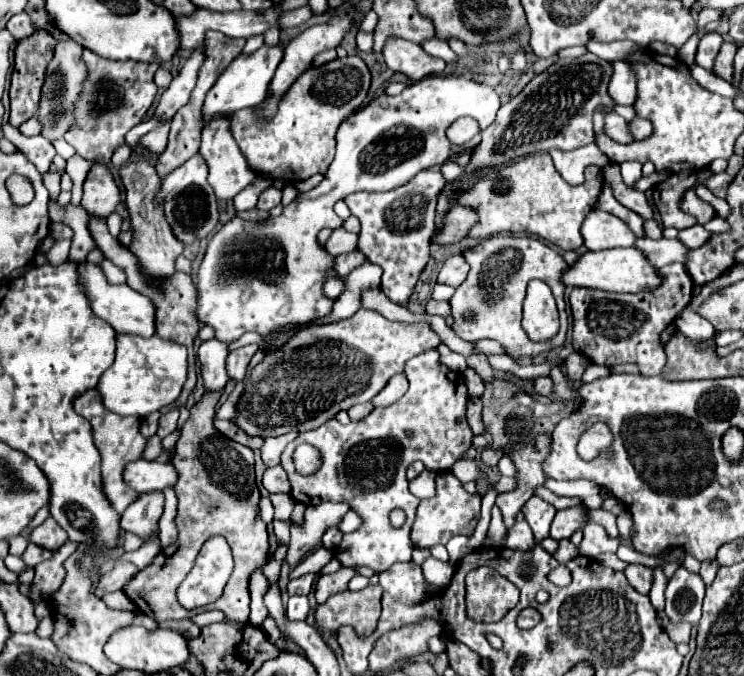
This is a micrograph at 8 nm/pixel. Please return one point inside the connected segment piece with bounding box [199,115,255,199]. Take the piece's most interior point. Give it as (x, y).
(229, 173)

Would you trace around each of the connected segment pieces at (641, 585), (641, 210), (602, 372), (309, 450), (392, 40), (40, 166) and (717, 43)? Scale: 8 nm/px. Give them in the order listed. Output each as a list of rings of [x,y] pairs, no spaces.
[[[627,565],[625,569],[625,577],[629,579],[631,587],[643,595],[647,595],[651,591],[653,585],[653,571],[643,567],[643,565]]]
[[[625,189],[617,195],[617,201],[621,205],[625,205],[627,209],[635,211],[637,215],[641,215],[643,219],[653,219],[653,207],[649,205],[645,193],[641,191],[635,191],[635,189]]]
[[[595,364],[595,366],[590,365],[583,373],[581,382],[582,384],[589,383],[591,381],[594,381],[595,379],[606,377],[607,375],[610,375],[610,373],[610,369],[605,366],[600,366],[597,364]]]
[[[305,443],[305,445],[299,445],[299,447],[295,449],[293,459],[295,459],[295,467],[297,467],[297,471],[303,473],[303,475],[313,473],[313,471],[319,467],[319,463],[321,463],[321,459],[319,459],[319,451],[317,451],[315,447],[307,445],[307,443]]]
[[[389,37],[383,55],[391,71],[401,73],[411,81],[421,81],[423,77],[437,75],[445,69],[443,59],[427,55],[417,43],[399,37]]]
[[[9,123],[3,125],[3,133],[5,133],[5,137],[7,137],[21,153],[27,155],[27,159],[37,167],[37,171],[39,171],[41,175],[51,169],[53,157],[57,155],[57,153],[55,153],[55,147],[51,145],[51,141],[47,141],[47,139],[41,137],[41,135],[25,137],[25,135],[21,135],[15,127],[11,127]]]
[[[705,33],[699,41],[699,49],[697,49],[697,57],[695,57],[695,63],[705,67],[707,71],[713,69],[713,61],[715,61],[715,55],[719,53],[719,47],[721,47],[723,39],[719,33]]]

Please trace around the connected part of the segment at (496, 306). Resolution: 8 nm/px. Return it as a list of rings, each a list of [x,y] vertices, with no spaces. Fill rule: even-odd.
[[[491,237],[471,249],[465,249],[463,257],[471,265],[471,271],[449,301],[455,319],[453,331],[463,341],[477,343],[481,339],[493,339],[505,347],[507,355],[513,361],[521,361],[523,357],[537,357],[545,351],[563,345],[567,333],[567,313],[564,300],[565,285],[561,283],[561,273],[567,263],[555,249],[533,237]],[[531,279],[541,279],[551,287],[561,317],[561,329],[557,337],[547,343],[531,341],[521,327],[521,305],[527,283]],[[467,313],[473,313],[473,317],[465,319]]]

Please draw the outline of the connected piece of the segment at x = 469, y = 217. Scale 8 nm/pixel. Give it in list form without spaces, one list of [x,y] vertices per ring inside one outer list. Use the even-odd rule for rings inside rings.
[[[451,207],[449,215],[445,215],[445,223],[441,223],[441,231],[433,237],[433,245],[449,245],[449,243],[459,243],[469,227],[477,221],[475,211],[467,207]]]

